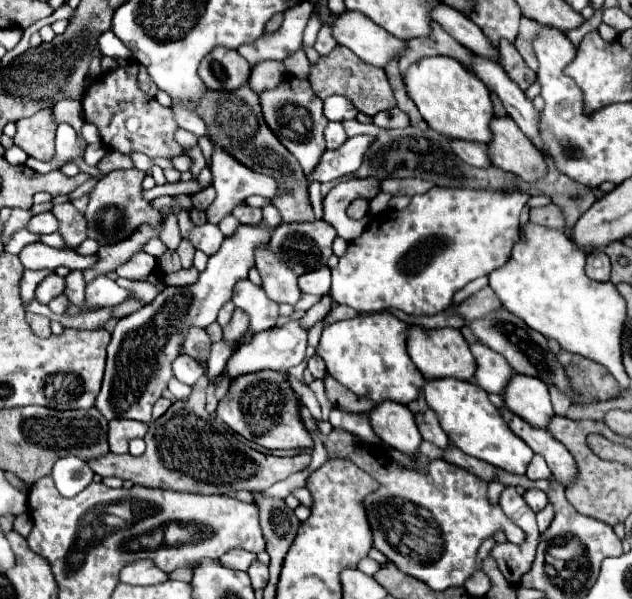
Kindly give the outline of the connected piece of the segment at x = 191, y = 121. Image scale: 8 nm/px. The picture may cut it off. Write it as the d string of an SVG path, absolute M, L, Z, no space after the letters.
M171 106L175 116L177 116L177 124L189 132L193 132L195 136L205 136L207 134L207 128L205 128L205 122L199 120L199 116L195 116L193 112L187 112L187 110L179 110L177 106Z

